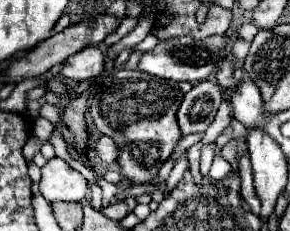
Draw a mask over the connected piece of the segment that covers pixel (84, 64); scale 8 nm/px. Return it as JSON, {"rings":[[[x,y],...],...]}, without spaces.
{"rings":[[[86,47],[74,55],[70,55],[64,63],[62,63],[62,75],[70,77],[70,79],[90,79],[96,77],[104,71],[104,55],[98,47]]]}

